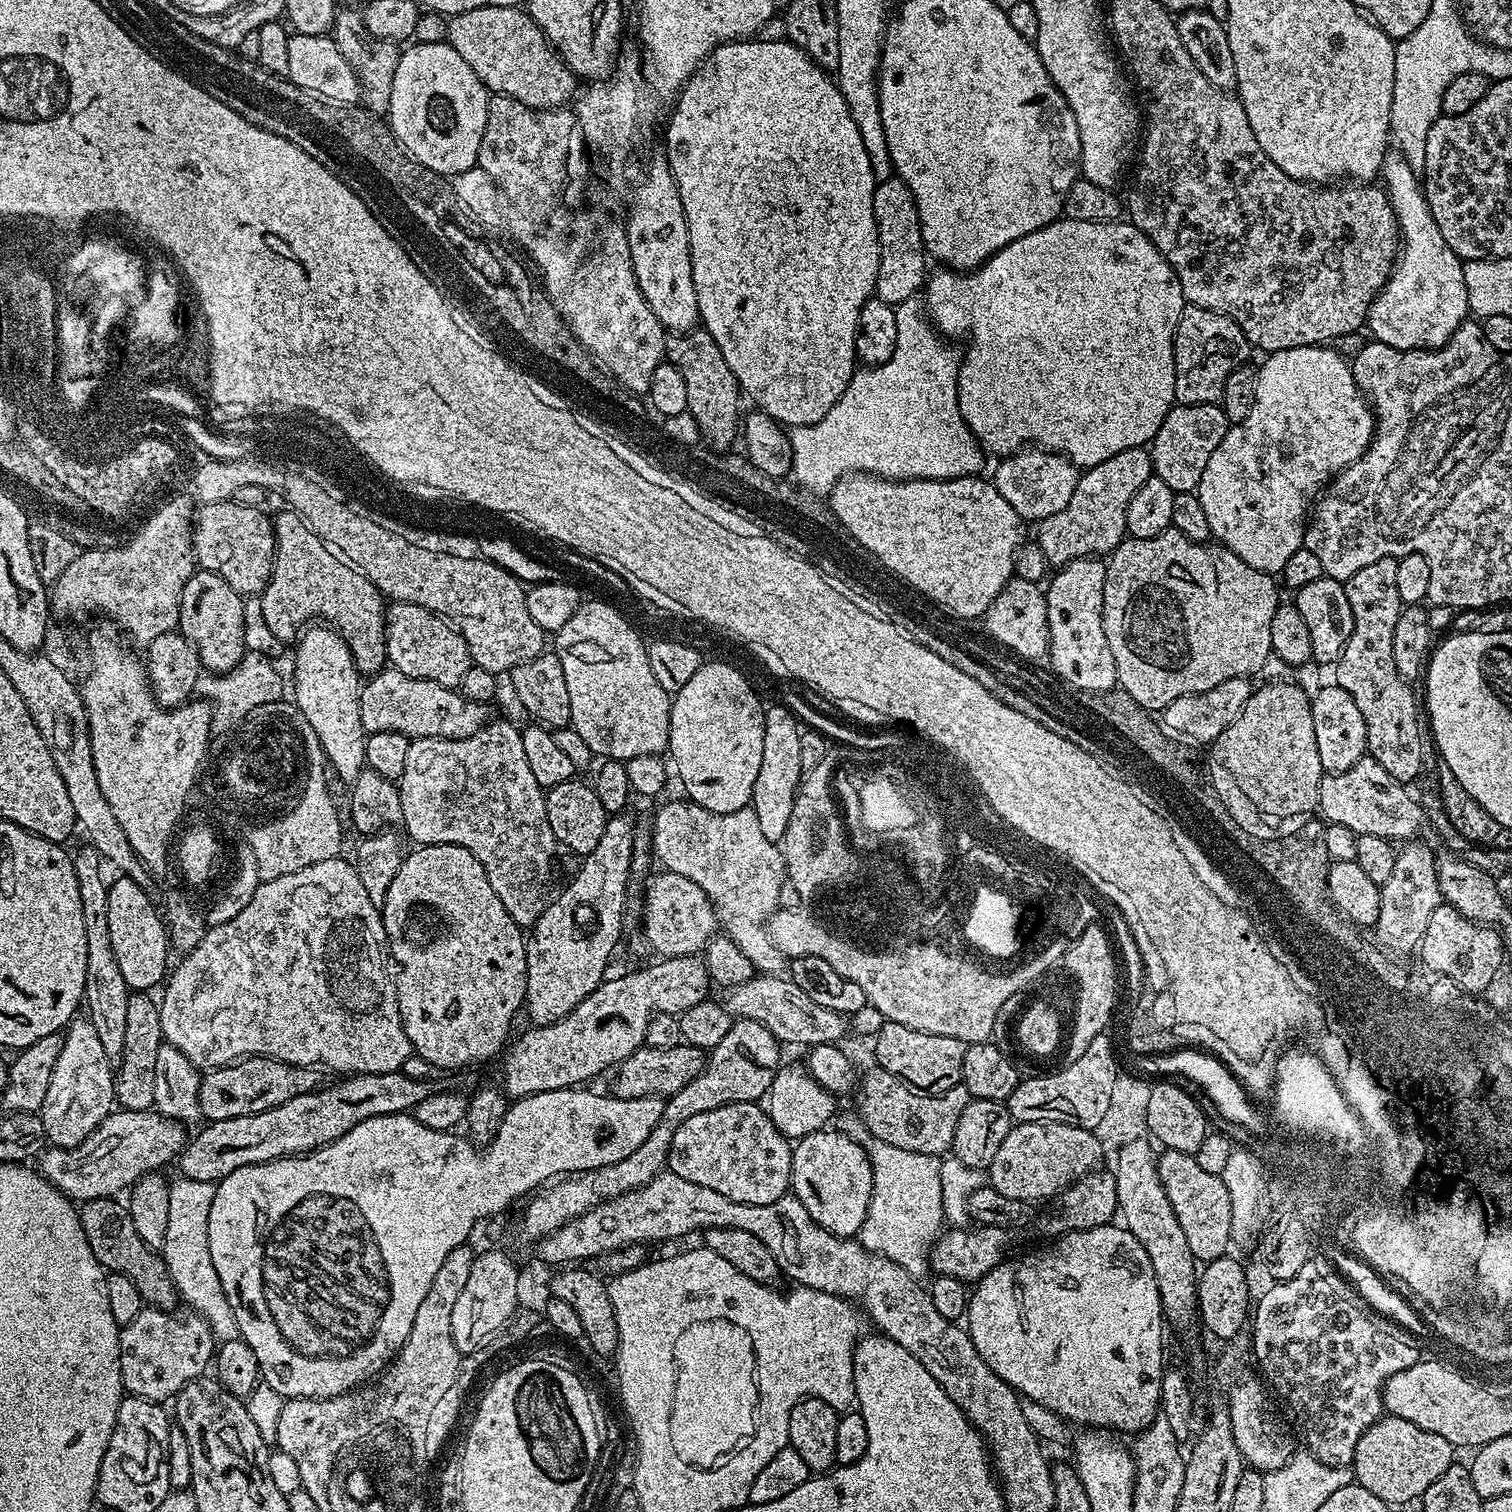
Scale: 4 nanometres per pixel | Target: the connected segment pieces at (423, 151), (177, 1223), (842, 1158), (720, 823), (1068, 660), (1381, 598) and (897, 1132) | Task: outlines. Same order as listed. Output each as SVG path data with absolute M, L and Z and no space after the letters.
M416 42L408 47L401 51L398 70L394 70L394 90L390 90L390 106L386 113L393 135L409 156L440 176L451 178L477 167L478 146L482 146L482 134L486 130L488 89L467 62L462 62L462 54L458 54L452 44Z
M176 1178L169 1183L168 1189L170 1190L170 1219L166 1225L166 1242L162 1249L162 1255L170 1270L170 1278L176 1287L177 1297L183 1303L185 1300L192 1307L191 1311L207 1322L217 1341L238 1340L240 1339L238 1318L234 1318L234 1310L226 1298L226 1290L222 1290L222 1282L218 1282L218 1270L214 1270L214 1258L210 1258L208 1223L210 1222L210 1205L214 1203L216 1184Z
M821 1130L814 1134L806 1134L795 1141L792 1149L792 1187L791 1195L797 1196L806 1206L810 1218L818 1222L830 1234L835 1236L855 1237L860 1231L862 1222L868 1213L870 1198L872 1197L872 1161L868 1158L865 1145L851 1140L844 1132Z
M687 799L672 800L669 804L664 804L656 812L656 817L650 820L652 830L652 854L658 861L661 869L673 872L674 874L682 874L682 878L690 878L690 882L694 882L694 886L702 886L702 890L708 896L712 909L716 912L716 919L719 927L722 929L723 935L728 936L736 943L738 950L742 950L742 954L746 954L746 958L750 958L753 969L760 974L776 974L781 971L780 968L786 964L786 957L783 952L778 950L778 946L774 944L768 933L768 920L772 917L772 913L780 908L780 891L786 882L786 869L784 867L784 858L781 849L778 847L777 841L762 835L762 829L758 827L758 814L754 814L751 806L742 810L734 810L730 814L714 814L710 810L706 810L702 806L689 802Z
M1084 556L1081 560L1071 560L1057 572L1060 573L1046 584L1047 659L1052 660L1051 671L1057 677L1060 675L1069 689L1115 689L1114 654L1110 654L1110 642L1106 642L1104 629L1105 561Z
M1387 556L1386 558L1378 558L1378 562L1370 562L1370 566L1362 566L1362 570L1355 572L1349 580L1343 581L1344 589L1346 590L1346 598L1350 601L1350 614L1354 614L1354 630L1350 630L1350 638L1346 642L1346 646L1342 650L1340 659L1334 665L1335 683L1339 684L1342 690L1346 690L1346 694L1350 694L1350 698L1354 698L1354 703L1358 706L1358 711L1362 714L1362 722L1366 722L1366 738L1368 739L1367 755L1373 756L1378 762L1378 766L1382 766L1382 770L1386 770L1386 774L1390 774L1390 778L1394 778L1399 784L1408 786L1411 785L1411 780L1419 774L1424 768L1424 740L1420 737L1420 716L1422 720L1422 712L1416 709L1416 696L1412 693L1413 685L1409 681L1404 680L1400 676L1398 669L1394 664L1393 657L1393 639L1395 626L1398 623L1398 618L1402 609L1400 599L1398 598L1397 557Z
M872 1066L861 1080L859 1077L858 1092L859 1088L856 1108L860 1111L861 1122L868 1127L869 1137L890 1142L890 1146L898 1146L898 1150L914 1150L938 1157L951 1149L958 1118L962 1118L962 1110L966 1110L970 1099L962 1082L934 1096L917 1092L879 1066Z

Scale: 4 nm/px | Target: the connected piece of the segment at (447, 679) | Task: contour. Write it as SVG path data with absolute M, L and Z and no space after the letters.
M389 603L384 637L388 650L387 663L402 674L410 674L410 678L438 682L456 690L462 682L462 674L466 674L466 670L473 665L466 642L451 623L417 604Z

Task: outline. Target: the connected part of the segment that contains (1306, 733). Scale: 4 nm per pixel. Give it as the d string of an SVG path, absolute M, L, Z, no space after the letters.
M1264 684L1255 689L1252 697L1246 702L1246 706L1242 706L1242 714L1238 714L1238 718L1234 718L1234 722L1230 722L1230 726L1226 726L1226 730L1222 730L1220 735L1220 748L1216 748L1216 752L1220 752L1220 756L1224 756L1224 764L1228 764L1228 768L1232 768L1232 772L1236 772L1236 779L1243 785L1241 792L1249 795L1255 804L1264 805L1268 811L1278 813L1300 814L1307 817L1309 814L1317 811L1320 802L1320 780L1326 775L1322 766L1322 758L1318 758L1318 741L1314 738L1314 718L1312 717L1312 702L1309 693L1303 692L1296 684Z

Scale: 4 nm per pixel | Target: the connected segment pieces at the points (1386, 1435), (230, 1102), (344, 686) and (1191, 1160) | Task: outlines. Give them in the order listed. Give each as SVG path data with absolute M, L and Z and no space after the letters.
M1383 1415L1358 1438L1356 1453L1352 1459L1354 1480L1370 1494L1382 1498L1390 1506L1419 1501L1426 1486L1439 1478L1454 1462L1454 1446L1442 1438L1442 1434L1430 1434L1406 1418Z
M249 1056L234 1064L225 1064L222 1068L213 1068L203 1073L200 1082L200 1115L211 1122L270 1110L282 1102L290 1102L290 1098L316 1091L322 1084L319 1074L316 1068L303 1068L297 1064L271 1060L268 1056Z
M316 626L303 629L295 645L296 665L292 668L292 680L290 676L290 692L296 695L296 707L300 708L314 728L331 771L336 771L345 780L345 785L351 786L366 767L366 733L360 713L362 673L356 668L350 646L335 627L312 627Z
M1164 1148L1159 1153L1156 1165L1162 1178L1162 1186L1166 1190L1166 1198L1170 1198L1170 1206L1174 1206L1178 1222L1182 1222L1186 1242L1190 1245L1190 1254L1198 1262L1217 1260L1219 1256L1225 1255L1232 1240L1232 1227L1230 1190L1226 1190L1224 1177L1202 1170L1195 1155L1179 1152L1173 1148Z

